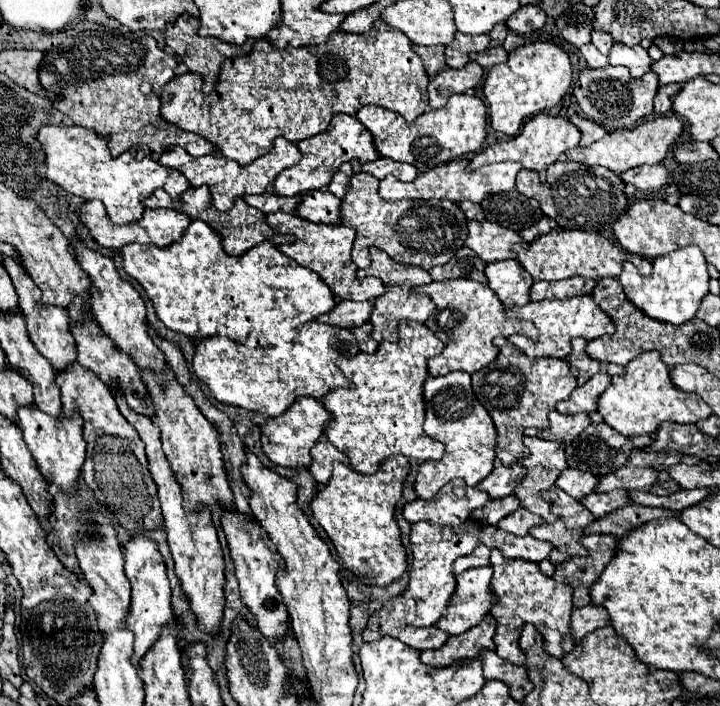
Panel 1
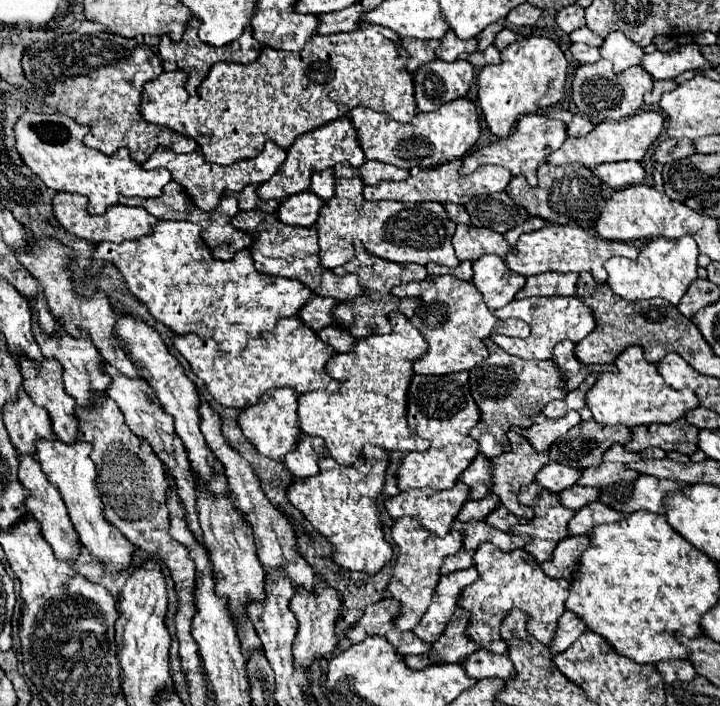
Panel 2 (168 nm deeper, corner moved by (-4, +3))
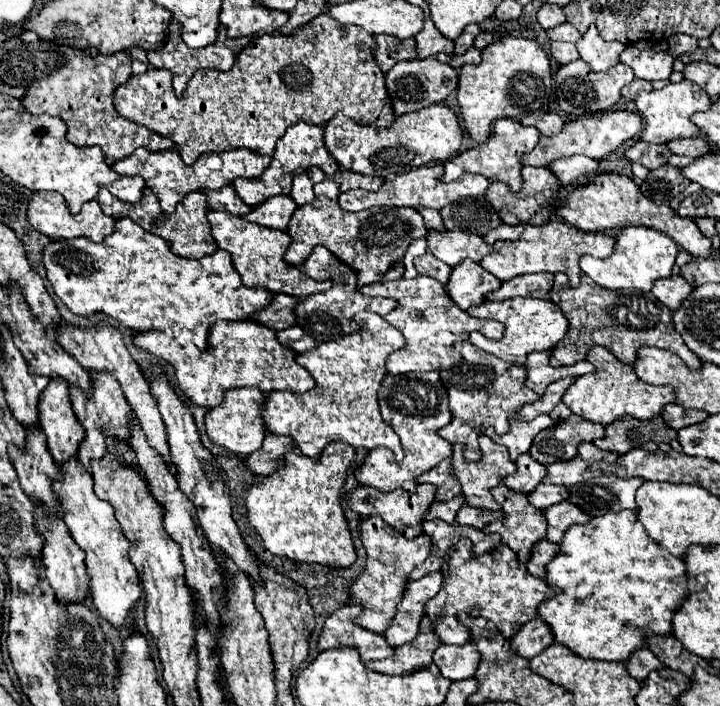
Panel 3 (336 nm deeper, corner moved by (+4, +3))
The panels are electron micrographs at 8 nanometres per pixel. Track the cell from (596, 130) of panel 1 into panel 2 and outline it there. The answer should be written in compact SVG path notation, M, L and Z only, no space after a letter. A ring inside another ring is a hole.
M570 111L552 113L552 117L562 119L562 121L566 123L570 137L584 137L584 135L588 135L588 133L594 129L594 125L592 125L588 119L584 119L584 117L580 117L580 115L574 115L574 113L570 113Z

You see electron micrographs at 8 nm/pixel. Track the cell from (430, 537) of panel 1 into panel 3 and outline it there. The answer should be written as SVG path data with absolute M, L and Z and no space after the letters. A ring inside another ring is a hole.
M364 517L360 521L358 531L362 545L366 549L366 567L362 569L358 579L354 579L352 585L348 587L348 595L350 601L356 599L358 605L362 607L362 613L356 617L356 625L366 627L372 633L382 633L392 623L396 605L404 593L410 571L426 561L426 557L432 551L432 541L426 535L406 539L380 517Z

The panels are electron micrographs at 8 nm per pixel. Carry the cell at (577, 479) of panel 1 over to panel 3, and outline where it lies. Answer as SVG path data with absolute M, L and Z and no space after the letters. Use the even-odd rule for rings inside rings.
M528 453L520 455L516 459L516 473L512 475L506 475L502 479L502 483L508 487L508 489L514 489L518 493L528 493L532 491L538 483L542 483L546 475L546 467L540 465L538 461L532 461Z

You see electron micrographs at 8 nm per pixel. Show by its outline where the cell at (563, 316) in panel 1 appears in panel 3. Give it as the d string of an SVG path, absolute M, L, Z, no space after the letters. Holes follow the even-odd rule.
M516 297L516 299L506 299L506 301L484 301L472 309L468 309L470 315L480 317L480 319L496 319L504 325L504 335L502 339L494 341L494 339L486 339L484 335L470 335L468 341L490 353L496 355L504 361L510 361L514 365L524 365L524 359L528 353L532 351L548 351L552 349L560 339L566 337L568 331L568 321L562 315L562 311L558 309L558 305L554 305L552 301L546 299L532 299L532 297Z

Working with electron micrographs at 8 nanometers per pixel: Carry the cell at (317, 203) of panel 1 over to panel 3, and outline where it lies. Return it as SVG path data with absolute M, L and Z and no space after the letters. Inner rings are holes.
M280 195L264 201L262 205L256 205L248 215L244 215L244 219L262 227L284 231L290 223L294 209L296 209L296 203L288 199L288 195Z

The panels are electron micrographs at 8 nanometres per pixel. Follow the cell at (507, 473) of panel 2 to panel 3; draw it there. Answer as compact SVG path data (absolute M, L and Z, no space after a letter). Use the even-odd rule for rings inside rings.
M480 435L478 443L480 443L482 455L480 455L480 461L476 461L476 463L464 461L464 457L462 457L462 445L454 445L454 451L452 451L452 475L458 479L458 483L462 487L464 501L468 505L482 507L482 509L492 509L492 511L500 511L500 505L494 500L490 490L492 487L500 485L506 475L514 473L516 465L510 461L508 451L504 447L500 447L498 443L490 441L486 435Z

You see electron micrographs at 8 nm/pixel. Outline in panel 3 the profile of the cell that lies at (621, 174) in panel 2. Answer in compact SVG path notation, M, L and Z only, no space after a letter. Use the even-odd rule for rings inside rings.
M572 155L568 159L556 159L556 163L550 163L548 169L556 175L562 185L570 185L596 175L598 161L584 155Z

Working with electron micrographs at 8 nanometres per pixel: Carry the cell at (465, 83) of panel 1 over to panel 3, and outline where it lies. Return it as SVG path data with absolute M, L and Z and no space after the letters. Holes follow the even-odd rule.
M434 57L422 59L422 61L420 59L400 61L386 73L386 91L392 101L392 109L396 117L410 113L410 111L420 111L434 103L442 103L456 89L456 83L458 83L456 71L450 65L440 63Z

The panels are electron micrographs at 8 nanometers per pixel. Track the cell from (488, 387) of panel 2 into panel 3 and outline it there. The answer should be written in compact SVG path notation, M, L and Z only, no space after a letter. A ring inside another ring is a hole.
M468 341L460 343L464 345L462 349L462 359L456 363L452 369L440 371L440 379L444 379L444 387L448 391L448 407L452 411L452 421L448 427L442 427L438 435L446 439L448 443L460 443L464 447L464 459L466 461L476 461L480 455L478 451L478 437L486 427L502 427L506 431L508 419L516 415L516 409L522 405L536 401L538 395L524 385L526 381L526 369L512 365L508 361L502 361L498 357L492 357Z

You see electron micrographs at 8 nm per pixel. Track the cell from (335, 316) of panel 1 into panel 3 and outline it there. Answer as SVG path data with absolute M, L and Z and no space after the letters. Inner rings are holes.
M274 295L272 303L260 309L256 315L250 315L250 319L256 323L264 323L266 327L272 327L274 331L282 331L296 323L294 319L296 303L298 299L292 295Z

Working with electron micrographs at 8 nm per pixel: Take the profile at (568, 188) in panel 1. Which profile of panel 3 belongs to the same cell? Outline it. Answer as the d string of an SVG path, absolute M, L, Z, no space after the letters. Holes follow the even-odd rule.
M522 167L522 189L518 193L512 193L508 191L508 187L504 183L490 183L490 187L486 189L484 197L486 201L496 209L498 217L502 223L506 225L516 225L514 219L520 221L520 225L544 225L550 217L550 211L554 211L554 207L562 201L560 195L562 195L562 185L558 183L558 179L552 175L550 169L546 167Z

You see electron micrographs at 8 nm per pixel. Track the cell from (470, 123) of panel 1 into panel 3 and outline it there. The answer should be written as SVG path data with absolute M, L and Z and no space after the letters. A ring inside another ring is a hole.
M430 105L416 113L396 117L388 129L358 125L342 113L336 113L336 117L330 119L324 127L324 145L342 169L362 175L384 177L386 181L402 171L410 171L432 161L450 159L452 155L456 155L460 143L462 129L458 125L458 117L452 109L444 105Z

